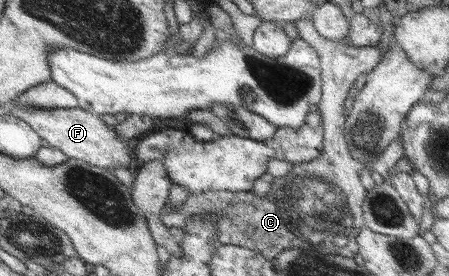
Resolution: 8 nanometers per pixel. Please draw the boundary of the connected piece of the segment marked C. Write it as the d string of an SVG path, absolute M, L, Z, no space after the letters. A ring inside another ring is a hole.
M306 17L297 20L298 38L308 42L320 54L323 78L323 99L318 109L323 116L325 147L323 154L307 163L294 164L291 172L274 178L272 191L266 198L259 199L252 191L232 193L209 191L192 193L182 208L163 213L161 219L169 228L179 229L187 224L195 214L216 213L221 216L218 222L219 239L222 245L240 245L262 252L270 260L286 249L302 247L314 248L320 253L342 255L346 258L360 256L360 243L357 236L365 225L363 204L367 191L362 186L360 172L368 168L368 163L356 160L347 143L346 100L348 92L356 80L369 74L383 59L380 46L357 48L342 41L332 41L318 34L313 20Z

